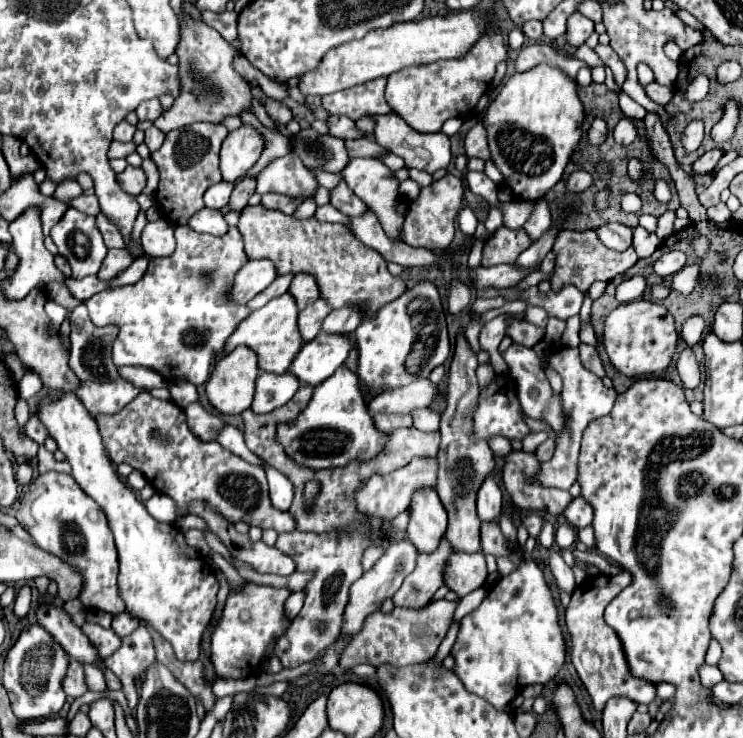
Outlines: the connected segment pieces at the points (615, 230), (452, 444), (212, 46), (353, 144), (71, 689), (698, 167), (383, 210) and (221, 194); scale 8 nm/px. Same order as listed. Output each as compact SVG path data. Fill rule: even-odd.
M608 223L608 225L600 225L598 229L594 229L598 239L614 249L614 251L626 251L632 245L632 229L622 225L622 223Z
M458 331L456 337L456 349L454 357L448 369L448 399L446 399L446 409L442 411L440 417L440 451L438 451L438 483L436 483L436 493L442 501L442 505L448 511L448 529L446 529L446 539L456 551L464 553L476 553L480 551L480 525L482 521L476 515L476 493L478 487L484 483L486 477L492 475L496 467L496 459L492 449L488 447L486 441L472 441L472 411L478 401L478 379L476 379L476 353L470 349L466 337L462 331Z
M184 13L184 21L180 25L180 43L174 53L180 59L178 73L182 79L182 95L178 95L178 99L174 99L174 105L154 121L154 125L160 131L168 133L172 129L178 129L196 121L222 123L230 115L252 111L250 83L246 83L244 77L240 77L234 71L234 65L232 65L236 51L232 45L228 45L222 39L222 35L216 29Z
M348 139L346 149L350 157L382 157L386 149L378 145L374 139Z
M70 661L70 667L68 667L68 675L64 679L64 691L68 697L82 697L88 687L86 687L86 681L84 681L84 667L78 663L78 661Z
M712 149L712 151L706 151L702 157L698 157L694 163L692 163L692 171L696 175L708 175L714 171L714 165L716 165L716 159L710 163L710 155L724 155L722 149Z
M350 159L350 163L342 171L342 177L348 183L348 187L370 207L370 211L378 215L378 221L382 223L386 235L402 241L402 215L398 215L400 181L396 179L396 175L380 159Z
M220 181L216 185L212 185L206 193L204 193L204 203L206 207L210 209L224 209L228 205L228 199L230 199L230 193L232 193L234 185L226 183L226 181Z

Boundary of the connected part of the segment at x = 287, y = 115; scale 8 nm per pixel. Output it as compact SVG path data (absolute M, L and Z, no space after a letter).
M268 99L264 107L266 107L268 115L270 115L274 121L280 121L282 125L286 125L286 123L292 119L292 111L290 111L284 103L278 103L278 101L274 101L274 99Z

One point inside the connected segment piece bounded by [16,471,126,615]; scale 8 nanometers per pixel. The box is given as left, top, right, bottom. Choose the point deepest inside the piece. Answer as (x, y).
(61, 519)

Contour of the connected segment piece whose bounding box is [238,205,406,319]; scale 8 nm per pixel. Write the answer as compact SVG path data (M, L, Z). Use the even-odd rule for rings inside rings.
M248 205L242 211L238 231L244 237L244 251L248 259L270 259L278 277L288 273L314 275L320 287L320 297L326 299L332 309L350 303L366 303L364 319L370 319L380 307L398 299L398 295L406 291L406 283L388 273L382 255L378 255L378 251L370 251L370 247L362 247L362 243L346 231L346 225L319 222L314 216L298 221L281 211L272 211L262 205Z

